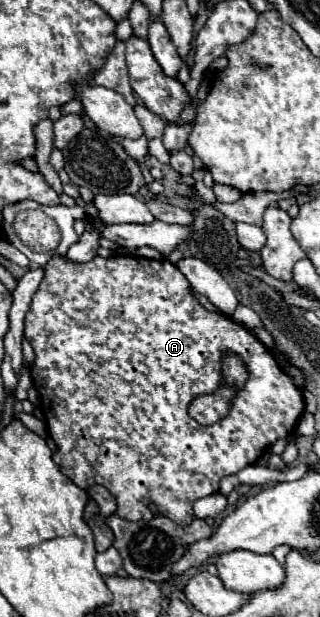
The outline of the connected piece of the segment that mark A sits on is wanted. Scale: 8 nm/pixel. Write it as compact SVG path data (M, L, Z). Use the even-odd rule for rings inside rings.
M56 255L44 265L44 271L46 271L46 275L44 275L38 291L32 297L30 311L26 313L24 339L32 345L34 355L36 355L34 363L30 365L30 375L32 375L34 389L40 395L48 433L56 443L56 453L52 457L54 457L54 463L62 469L62 473L66 477L70 477L78 487L88 489L90 485L96 485L96 483L104 485L116 499L116 507L118 507L116 515L118 517L122 517L126 521L152 519L154 513L150 511L150 503L154 503L156 513L166 515L168 519L172 519L178 525L190 525L194 519L192 505L196 499L218 493L222 477L238 473L240 469L256 463L270 449L270 445L276 439L286 437L290 431L294 431L296 421L304 413L304 399L302 399L300 389L292 383L292 379L284 373L284 369L276 361L276 355L270 353L270 349L266 349L250 329L236 323L232 317L216 313L216 311L208 311L206 307L202 307L196 301L196 297L190 295L190 283L186 283L186 277L168 259L156 261L156 259L144 259L144 257L138 259L138 257L130 257L130 255L112 255L108 259L94 257L90 263L66 263L66 259ZM230 351L232 351L232 355L238 355L244 361L244 365L248 367L248 381L236 391L232 407L224 419L220 419L214 425L200 425L196 419L192 419L188 415L188 405L196 397L216 393L222 387L222 359Z

